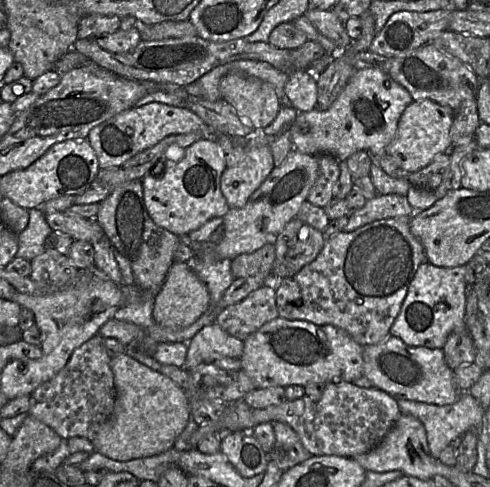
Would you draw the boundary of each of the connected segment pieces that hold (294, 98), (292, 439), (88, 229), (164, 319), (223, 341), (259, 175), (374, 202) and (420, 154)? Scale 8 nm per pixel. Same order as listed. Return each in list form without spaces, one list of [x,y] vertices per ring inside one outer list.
[[[291,70],[284,86],[284,95],[289,105],[299,112],[316,108],[317,82],[315,73],[305,70]]]
[[[272,422],[275,434],[275,443],[268,454],[269,460],[274,461],[283,470],[304,462],[313,456],[303,446],[298,434],[286,423]]]
[[[55,212],[44,216],[53,231],[64,233],[74,241],[82,240],[92,244],[92,242],[106,237],[102,227],[95,219],[85,219],[68,215],[65,212]]]
[[[174,261],[164,283],[155,296],[152,316],[155,322],[172,330],[180,330],[197,321],[210,306],[210,295],[206,285],[193,271],[189,263]]]
[[[216,322],[210,323],[188,341],[183,368],[190,371],[222,357],[240,358],[243,347],[244,341],[229,335]]]
[[[269,143],[247,148],[242,159],[233,167],[226,167],[220,179],[220,189],[229,207],[243,207],[274,167]]]
[[[377,194],[368,200],[358,210],[353,210],[348,215],[348,223],[345,232],[352,232],[357,228],[376,220],[394,218],[399,216],[412,216],[415,210],[412,208],[406,196],[398,194]]]
[[[431,99],[413,100],[403,111],[388,154],[407,173],[414,173],[430,164],[441,153],[451,149],[450,128],[455,110]]]

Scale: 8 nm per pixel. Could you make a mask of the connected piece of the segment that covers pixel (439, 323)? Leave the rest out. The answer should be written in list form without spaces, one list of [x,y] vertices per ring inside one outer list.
[[[426,261],[417,269],[390,334],[409,346],[443,349],[452,332],[465,332],[467,301],[466,264],[446,268]]]

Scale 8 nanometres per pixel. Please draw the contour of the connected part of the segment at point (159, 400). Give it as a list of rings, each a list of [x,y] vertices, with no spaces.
[[[122,353],[110,361],[116,403],[110,418],[91,441],[94,451],[116,461],[163,453],[171,447],[190,420],[186,392],[169,377]]]

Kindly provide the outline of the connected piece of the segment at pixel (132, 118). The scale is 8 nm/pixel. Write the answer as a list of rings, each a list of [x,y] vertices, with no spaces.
[[[153,102],[143,106],[132,107],[109,118],[100,125],[92,128],[86,140],[89,142],[89,144],[95,151],[100,169],[104,170],[123,164],[139,152],[142,152],[147,148],[156,145],[168,136],[191,132],[199,133],[202,138],[214,138],[215,140],[220,135],[227,135],[224,133],[218,133],[213,130],[197,114],[187,109],[186,107],[172,106],[163,103]]]

